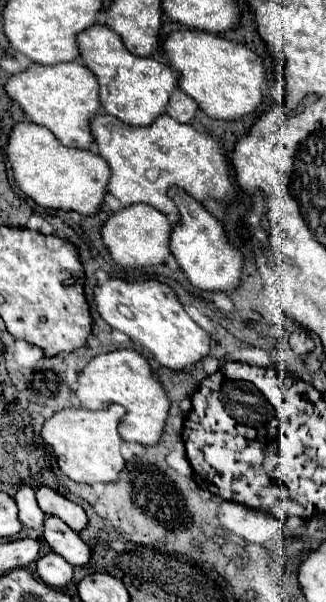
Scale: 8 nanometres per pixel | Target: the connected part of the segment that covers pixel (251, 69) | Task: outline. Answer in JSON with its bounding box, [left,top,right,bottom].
[162,29,266,119]

